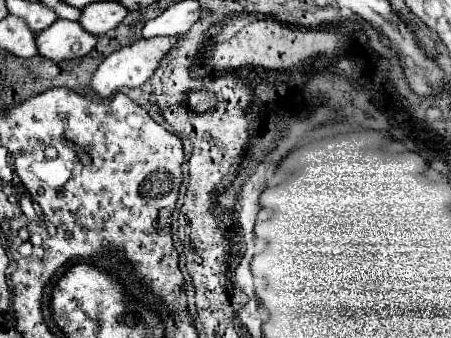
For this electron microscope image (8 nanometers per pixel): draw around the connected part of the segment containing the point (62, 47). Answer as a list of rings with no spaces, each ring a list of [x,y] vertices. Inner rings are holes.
[[[54,21],[48,29],[36,33],[36,47],[44,59],[64,61],[64,59],[80,59],[92,51],[96,45],[96,37],[80,29],[74,21]]]

